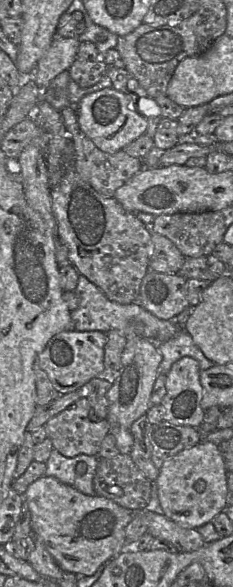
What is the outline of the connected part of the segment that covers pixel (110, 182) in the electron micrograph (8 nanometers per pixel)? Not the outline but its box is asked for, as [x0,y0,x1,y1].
[61,106,142,197]

